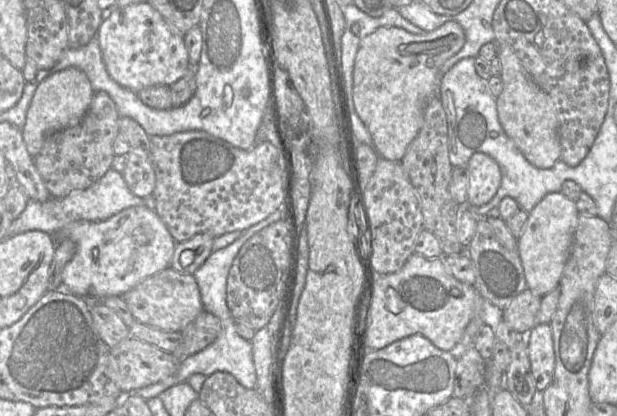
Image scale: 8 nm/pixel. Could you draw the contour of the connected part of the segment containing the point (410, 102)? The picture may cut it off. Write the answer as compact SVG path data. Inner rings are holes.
M448 21L422 35L412 34L398 27L380 27L360 41L353 72L354 105L370 132L373 148L380 157L397 162L402 160L423 125L424 111L434 96L435 78L440 68L461 50L465 41L464 30L455 21Z

